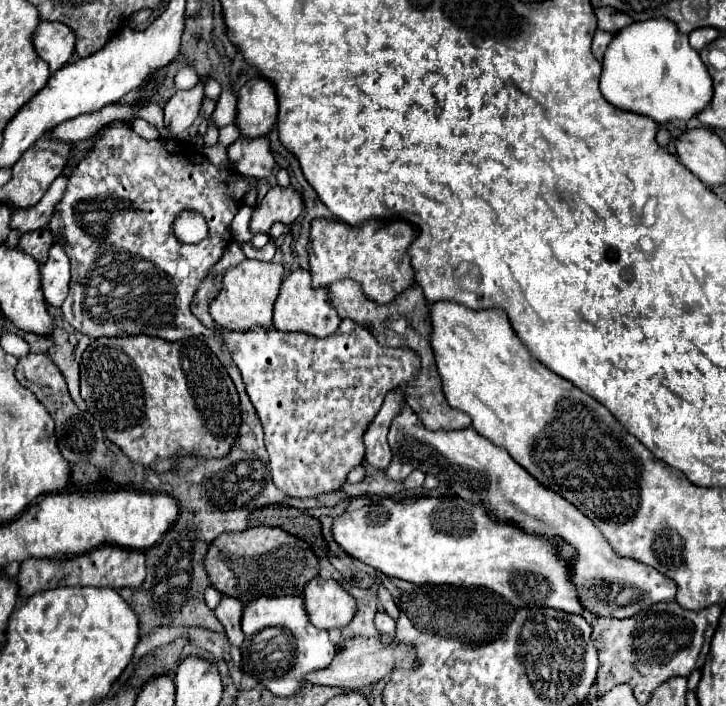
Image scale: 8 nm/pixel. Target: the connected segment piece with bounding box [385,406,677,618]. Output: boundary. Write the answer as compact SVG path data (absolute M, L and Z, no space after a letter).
M405 406L389 428L389 446L393 450L393 462L385 470L387 480L401 482L419 468L425 474L435 474L443 484L451 486L457 496L463 496L465 500L483 500L493 508L495 516L507 516L507 520L523 524L529 532L561 536L567 540L579 554L575 560L575 584L579 584L583 604L587 604L589 612L597 616L631 618L639 610L651 608L653 602L675 600L677 584L671 578L637 560L617 556L587 516L563 496L539 484L525 468L511 460L507 450L491 444L473 428L459 432L431 432L423 428L423 422L409 406Z

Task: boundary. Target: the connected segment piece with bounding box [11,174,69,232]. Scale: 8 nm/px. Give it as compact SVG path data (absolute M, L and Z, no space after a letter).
M61 174L49 188L49 192L41 198L41 202L37 202L31 208L25 210L15 210L11 216L11 228L17 228L21 232L31 232L31 230L39 230L45 228L55 212L55 206L61 202L65 190L67 190L67 182L69 176Z

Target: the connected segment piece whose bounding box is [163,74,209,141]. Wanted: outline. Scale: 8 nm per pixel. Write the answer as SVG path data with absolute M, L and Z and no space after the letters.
M209 74L199 76L199 84L191 90L183 90L183 92L175 92L175 96L171 96L165 106L163 106L164 123L169 130L173 130L173 134L179 136L181 140L188 141L187 128L193 124L193 120L199 116L201 106L203 106L203 92L205 92L205 80L209 78Z

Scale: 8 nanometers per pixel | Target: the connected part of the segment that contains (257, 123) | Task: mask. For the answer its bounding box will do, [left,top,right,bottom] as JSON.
[237,78,277,138]

